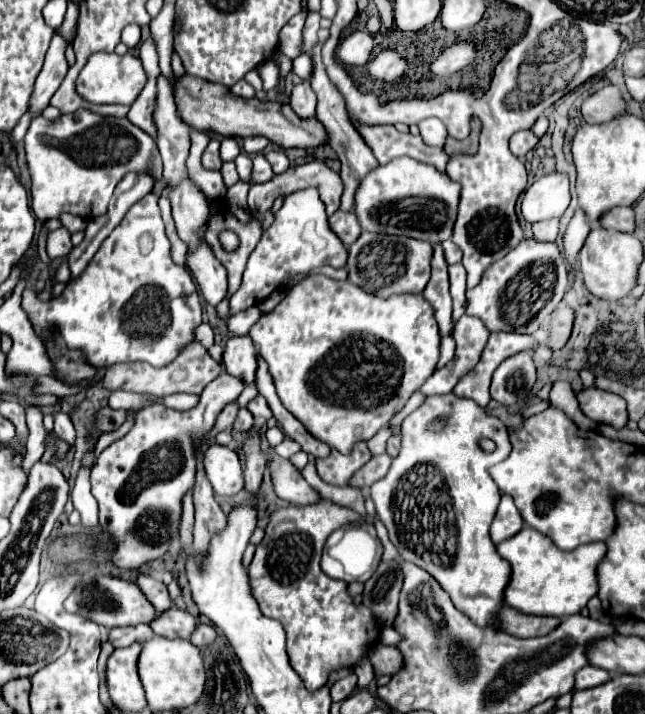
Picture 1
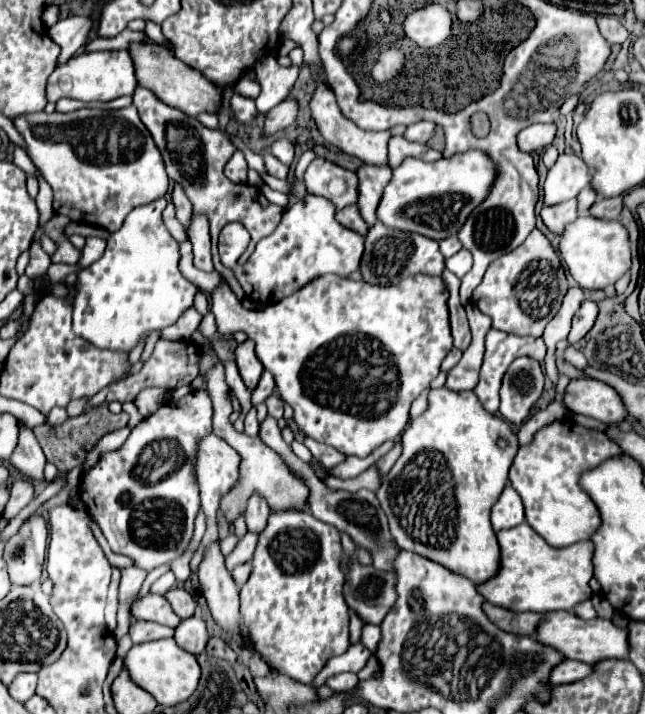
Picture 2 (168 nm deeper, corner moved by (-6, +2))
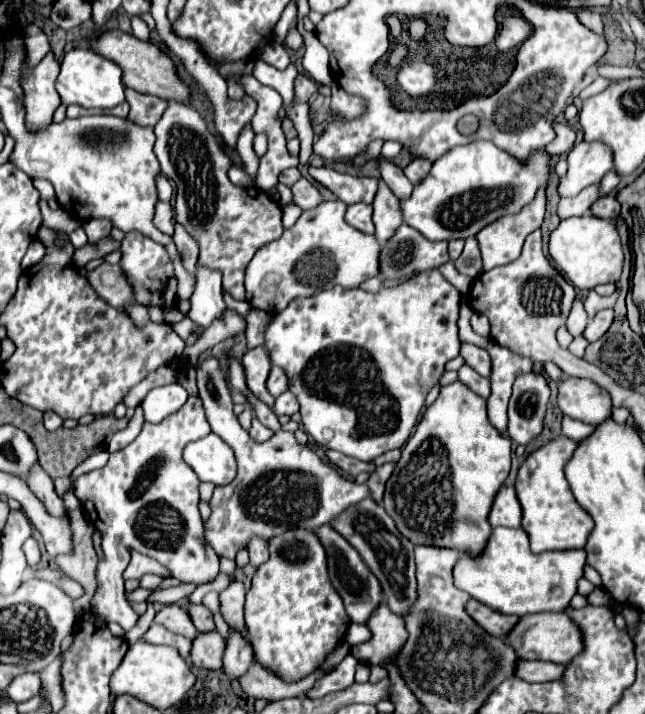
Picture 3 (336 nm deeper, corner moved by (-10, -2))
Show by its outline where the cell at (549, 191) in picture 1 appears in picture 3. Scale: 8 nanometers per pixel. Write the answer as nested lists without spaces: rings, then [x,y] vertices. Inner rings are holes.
[[[580,142],[568,154],[568,172],[558,182],[560,198],[576,196],[580,190],[600,184],[602,176],[612,170],[612,152],[602,142]]]

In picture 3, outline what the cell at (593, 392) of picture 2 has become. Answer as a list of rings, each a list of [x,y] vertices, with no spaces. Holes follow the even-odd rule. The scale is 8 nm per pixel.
[[[564,378],[560,382],[558,406],[566,416],[594,426],[612,416],[612,400],[608,398],[608,392],[584,378]]]

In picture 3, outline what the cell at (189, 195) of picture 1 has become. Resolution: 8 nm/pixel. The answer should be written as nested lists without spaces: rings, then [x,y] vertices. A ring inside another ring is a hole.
[[[196,266],[196,290],[190,298],[190,312],[188,318],[196,324],[208,328],[212,320],[220,318],[220,314],[226,310],[226,304],[222,300],[222,274],[220,270],[212,270],[208,266]]]

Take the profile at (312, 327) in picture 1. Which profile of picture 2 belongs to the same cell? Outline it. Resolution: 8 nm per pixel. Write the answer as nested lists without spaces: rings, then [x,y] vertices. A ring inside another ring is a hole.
[[[324,274],[324,276],[316,278],[316,280],[312,280],[310,284],[306,284],[304,288],[300,288],[298,292],[294,292],[292,296],[286,296],[276,304],[268,304],[262,310],[244,308],[240,304],[240,300],[232,294],[232,290],[226,286],[226,282],[222,282],[222,286],[210,294],[210,312],[216,318],[218,334],[234,334],[234,332],[242,330],[242,332],[248,334],[250,340],[256,342],[256,354],[258,354],[260,362],[264,364],[266,370],[272,372],[280,396],[284,398],[284,402],[288,402],[292,406],[294,422],[298,424],[298,428],[304,434],[308,434],[316,442],[324,442],[328,446],[334,446],[338,452],[342,452],[346,456],[368,456],[374,448],[378,448],[386,440],[394,440],[394,438],[398,438],[402,434],[402,430],[410,422],[410,406],[412,406],[412,402],[438,376],[442,360],[452,350],[452,334],[450,334],[448,304],[446,302],[448,302],[448,288],[446,288],[446,282],[442,280],[442,276],[414,274],[414,276],[404,278],[402,282],[398,282],[398,286],[396,284],[394,286],[374,286],[374,284],[366,284],[366,282],[354,282],[350,278],[340,278],[340,276],[334,276],[334,274]]]

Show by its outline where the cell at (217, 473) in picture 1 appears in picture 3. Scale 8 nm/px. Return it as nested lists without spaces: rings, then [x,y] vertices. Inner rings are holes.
[[[216,434],[194,440],[184,448],[184,460],[202,482],[226,486],[236,476],[236,458],[232,448]]]

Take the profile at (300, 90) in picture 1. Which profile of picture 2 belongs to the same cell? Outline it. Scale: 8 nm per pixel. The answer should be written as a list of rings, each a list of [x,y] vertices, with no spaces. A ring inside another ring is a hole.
[[[318,86],[314,92],[314,98],[310,102],[310,110],[312,110],[312,118],[318,124],[318,130],[322,134],[322,138],[330,144],[336,146],[338,150],[360,158],[364,164],[372,164],[372,166],[388,166],[388,140],[390,140],[390,132],[368,132],[368,130],[360,130],[354,122],[348,122],[348,118],[340,116],[340,108],[336,106],[336,98],[332,94],[332,90],[328,86]]]

